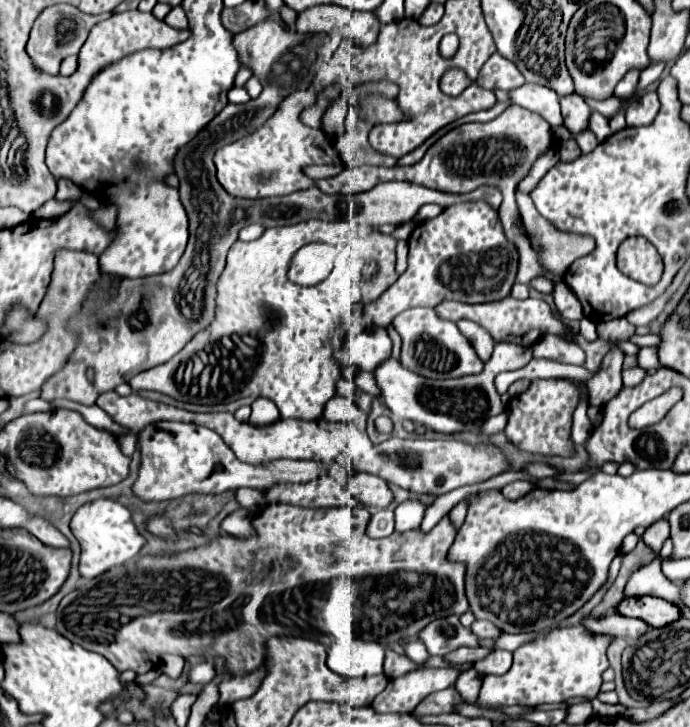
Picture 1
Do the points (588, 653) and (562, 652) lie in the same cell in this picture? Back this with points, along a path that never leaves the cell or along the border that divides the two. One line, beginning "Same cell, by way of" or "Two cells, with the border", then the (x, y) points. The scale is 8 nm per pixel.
Same cell, by way of (579, 666)

